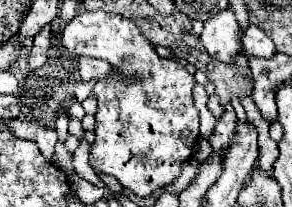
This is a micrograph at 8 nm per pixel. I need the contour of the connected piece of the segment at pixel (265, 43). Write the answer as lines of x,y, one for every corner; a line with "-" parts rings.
249,26
243,34
243,48
247,54
257,56
257,58
271,58
275,54
273,40
259,30
257,26

